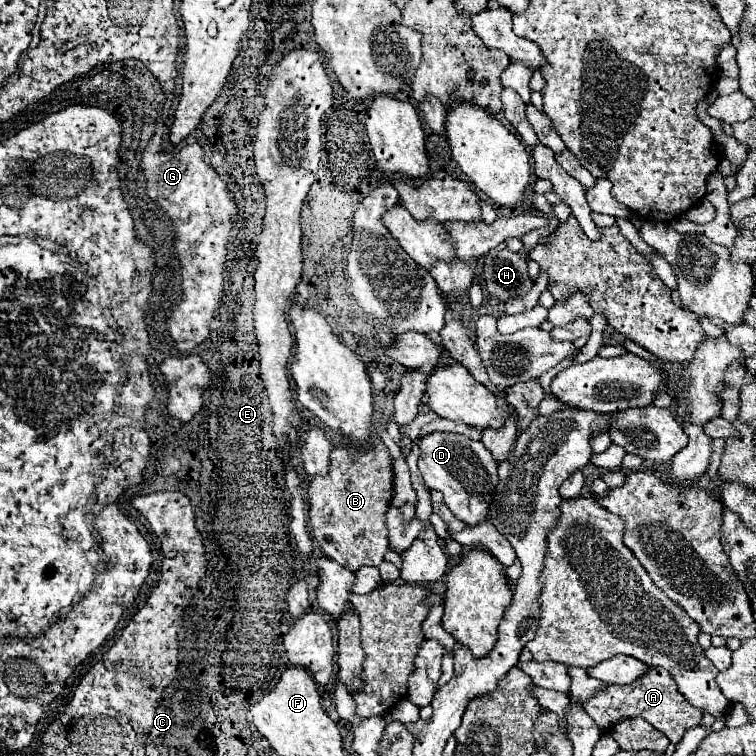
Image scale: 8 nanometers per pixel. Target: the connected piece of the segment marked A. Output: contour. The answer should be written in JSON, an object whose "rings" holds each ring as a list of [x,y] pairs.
{"rings":[[[649,667],[637,681],[627,685],[607,685],[593,693],[589,701],[583,703],[583,709],[587,715],[593,717],[597,727],[601,731],[609,731],[611,725],[617,721],[629,717],[643,717],[647,723],[651,723],[655,729],[665,733],[669,739],[681,739],[683,733],[695,725],[701,723],[703,713],[693,707],[683,695],[679,695],[679,689],[675,687],[675,681],[663,667]]]}

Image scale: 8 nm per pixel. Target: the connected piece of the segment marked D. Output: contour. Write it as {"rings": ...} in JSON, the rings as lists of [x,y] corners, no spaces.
{"rings":[[[435,431],[421,439],[419,443],[419,471],[429,489],[437,489],[443,493],[447,507],[453,511],[457,519],[467,525],[477,525],[487,517],[487,507],[491,495],[497,485],[497,463],[493,455],[483,447],[481,441],[473,441],[461,433],[445,433]]]}

